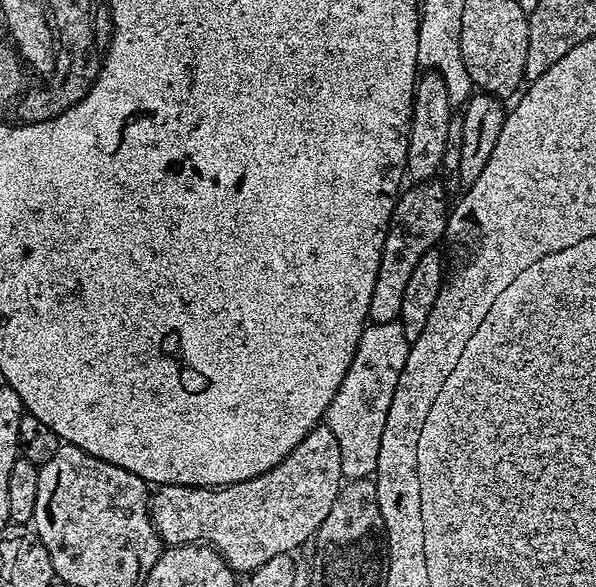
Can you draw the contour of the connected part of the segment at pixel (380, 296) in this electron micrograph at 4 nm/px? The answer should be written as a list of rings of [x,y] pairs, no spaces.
[[[440,180],[418,182],[408,187],[396,199],[396,207],[388,225],[386,244],[382,248],[382,260],[378,264],[378,280],[374,284],[374,296],[370,296],[369,323],[386,324],[399,319],[402,312],[402,296],[406,284],[426,252],[437,249],[436,241],[445,237],[448,228],[450,201]]]

